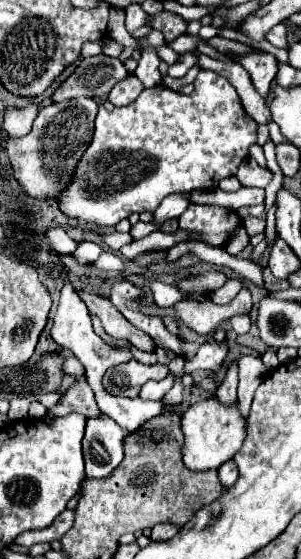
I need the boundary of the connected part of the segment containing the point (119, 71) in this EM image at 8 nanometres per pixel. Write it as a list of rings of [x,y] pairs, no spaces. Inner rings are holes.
[[[98,54],[80,60],[76,72],[70,78],[66,78],[50,98],[52,102],[62,102],[80,96],[104,98],[124,78],[128,78],[128,70],[118,58]]]

